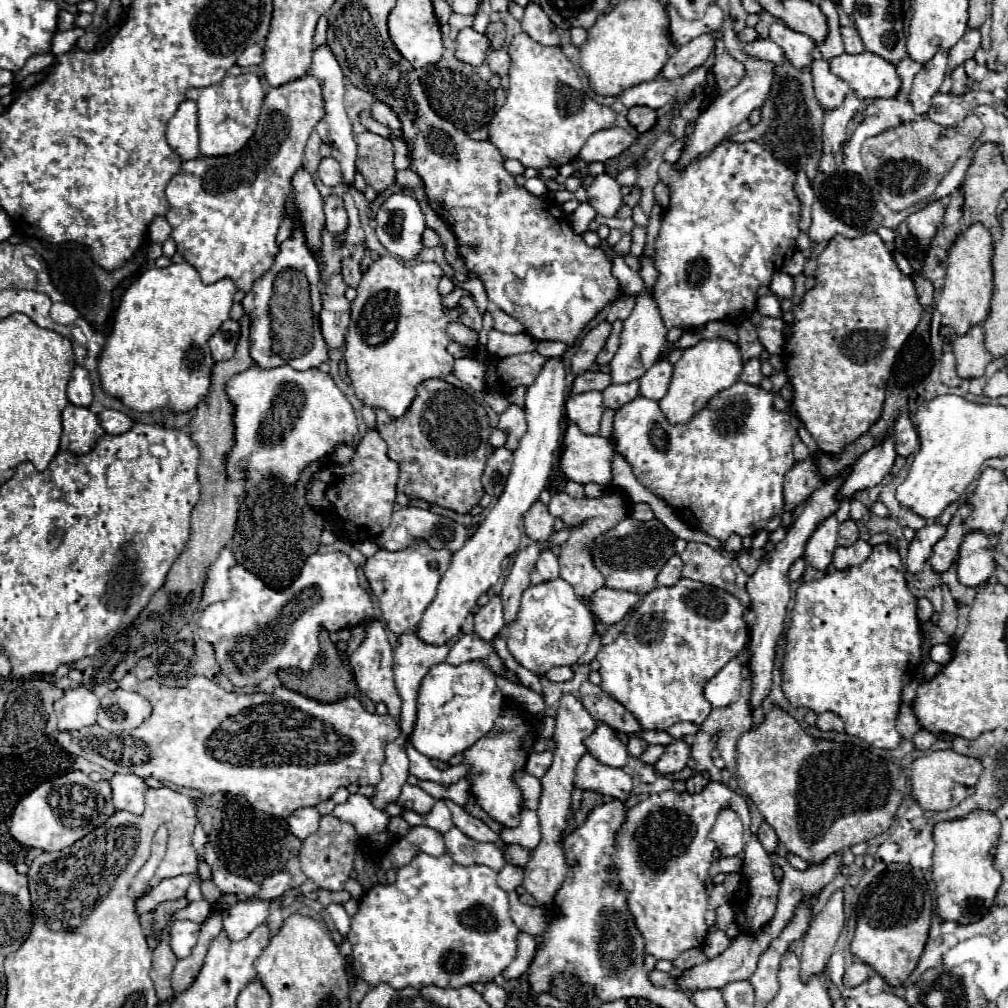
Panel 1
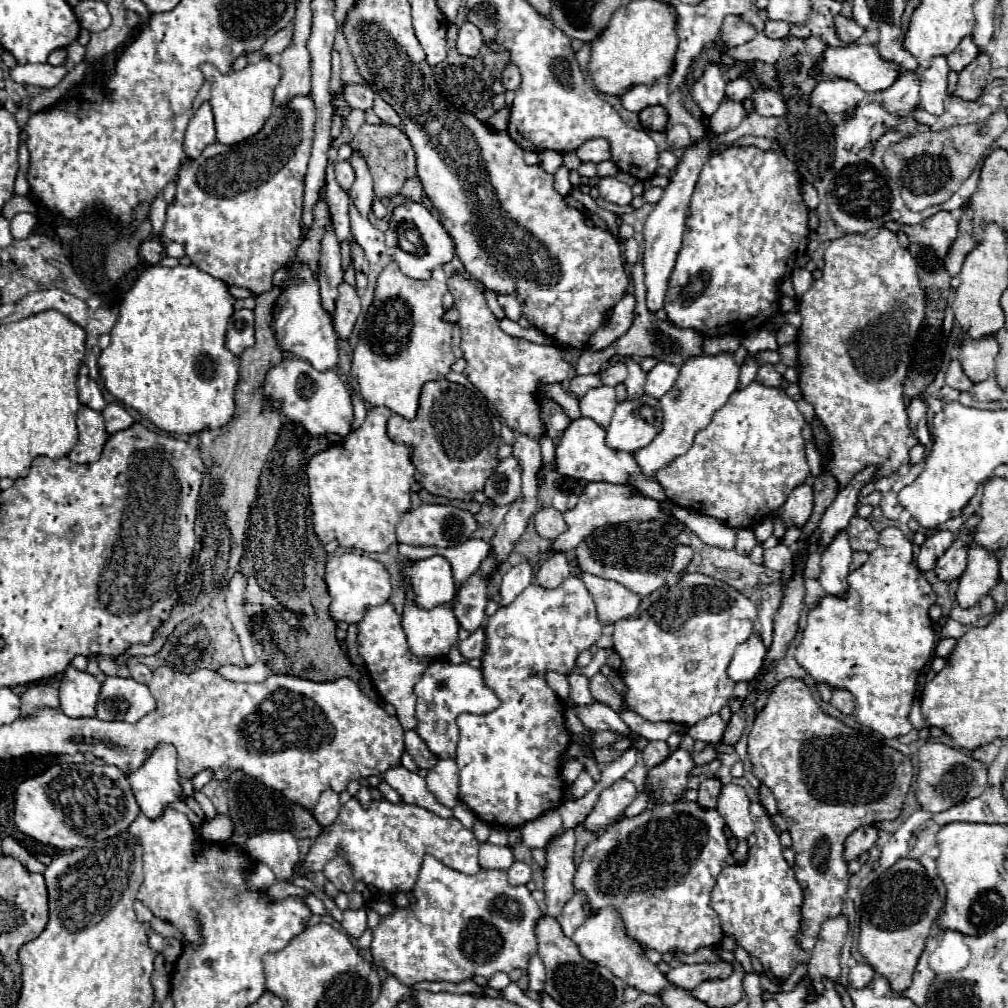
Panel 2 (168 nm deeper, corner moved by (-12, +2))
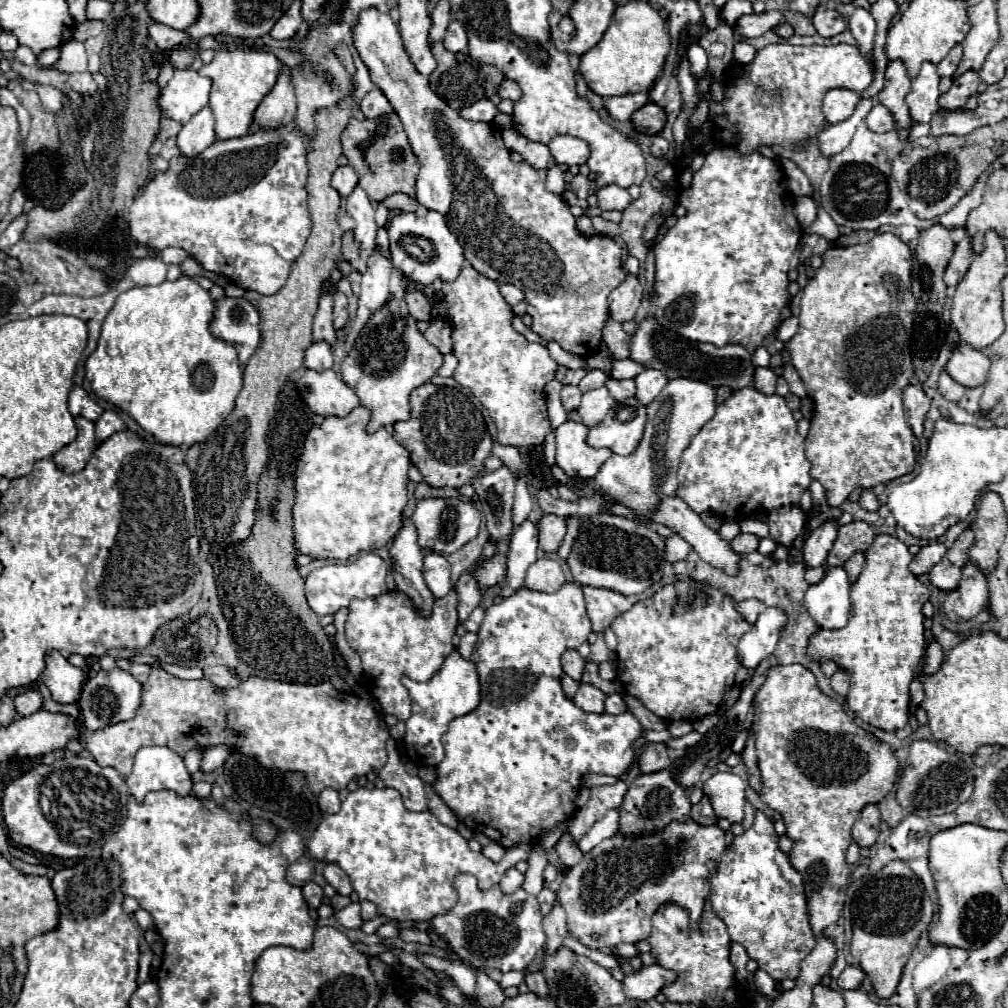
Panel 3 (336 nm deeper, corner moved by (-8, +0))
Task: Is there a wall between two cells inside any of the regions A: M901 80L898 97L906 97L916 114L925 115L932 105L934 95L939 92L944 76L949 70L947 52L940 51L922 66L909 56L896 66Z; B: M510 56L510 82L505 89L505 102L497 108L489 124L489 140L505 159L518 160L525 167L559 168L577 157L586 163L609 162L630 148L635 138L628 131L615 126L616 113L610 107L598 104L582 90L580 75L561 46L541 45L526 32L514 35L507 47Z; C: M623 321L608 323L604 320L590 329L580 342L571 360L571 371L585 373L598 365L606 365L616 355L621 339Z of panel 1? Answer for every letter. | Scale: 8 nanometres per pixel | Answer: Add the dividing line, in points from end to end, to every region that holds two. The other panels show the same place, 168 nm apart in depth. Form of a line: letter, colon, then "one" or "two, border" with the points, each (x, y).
A: two, border (923, 66), (913, 77), (909, 93), (905, 96)
B: two, border (614, 126), (594, 132), (579, 149), (577, 156)
C: two, border (611, 323), (607, 339), (595, 357), (594, 363), (596, 366)

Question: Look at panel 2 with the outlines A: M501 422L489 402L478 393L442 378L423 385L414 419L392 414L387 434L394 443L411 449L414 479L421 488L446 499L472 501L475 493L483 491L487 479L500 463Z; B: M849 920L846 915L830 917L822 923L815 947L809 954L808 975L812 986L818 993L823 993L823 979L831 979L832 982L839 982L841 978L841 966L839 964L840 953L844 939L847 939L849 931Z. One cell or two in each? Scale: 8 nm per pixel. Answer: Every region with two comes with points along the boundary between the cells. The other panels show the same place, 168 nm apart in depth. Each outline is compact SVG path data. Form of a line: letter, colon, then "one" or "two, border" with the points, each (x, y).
A: one
B: one

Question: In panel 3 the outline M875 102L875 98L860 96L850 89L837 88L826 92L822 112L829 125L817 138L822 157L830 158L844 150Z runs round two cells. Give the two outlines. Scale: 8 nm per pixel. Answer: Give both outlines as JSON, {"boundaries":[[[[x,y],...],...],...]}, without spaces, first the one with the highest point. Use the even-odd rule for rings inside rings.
{"boundaries":[[[[837,88],[826,92],[822,102],[822,112],[827,123],[840,123],[851,117],[859,98],[860,94],[850,89]]],[[[860,96],[851,117],[840,123],[829,124],[818,134],[817,145],[822,157],[837,155],[850,143],[859,124],[865,122],[866,116],[875,105],[875,98]]]]}

